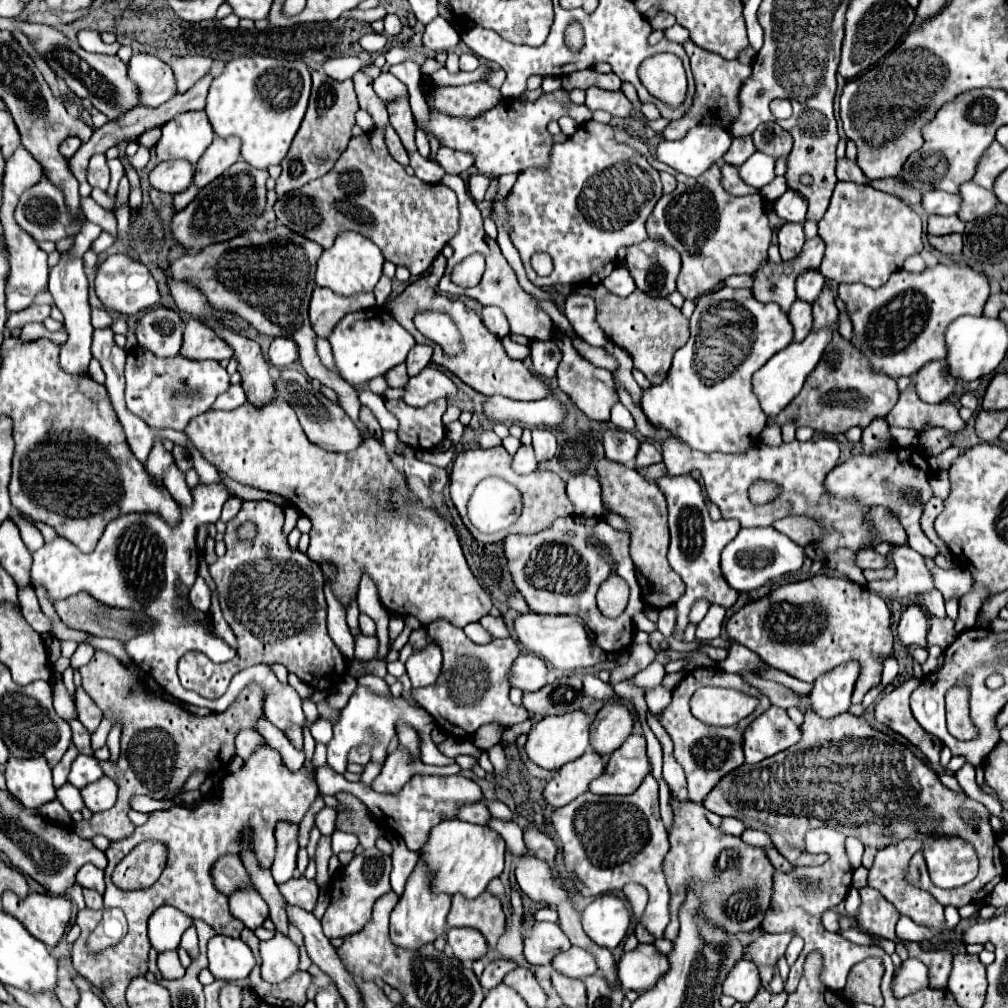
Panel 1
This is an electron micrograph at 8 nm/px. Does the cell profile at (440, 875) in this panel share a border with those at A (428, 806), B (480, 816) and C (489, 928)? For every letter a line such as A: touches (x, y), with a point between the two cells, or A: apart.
A: touches (434, 826)
B: touches (472, 822)
C: touches (466, 896)

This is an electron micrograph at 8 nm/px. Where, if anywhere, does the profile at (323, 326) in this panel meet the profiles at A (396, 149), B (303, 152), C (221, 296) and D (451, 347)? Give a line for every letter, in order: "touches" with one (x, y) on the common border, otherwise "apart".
A: apart
B: apart
C: touches (308, 313)
D: apart

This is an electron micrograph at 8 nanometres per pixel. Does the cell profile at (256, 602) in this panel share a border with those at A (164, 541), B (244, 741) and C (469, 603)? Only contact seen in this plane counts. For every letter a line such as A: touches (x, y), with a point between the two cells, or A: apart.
A: touches (215, 663)
B: apart
C: touches (311, 559)

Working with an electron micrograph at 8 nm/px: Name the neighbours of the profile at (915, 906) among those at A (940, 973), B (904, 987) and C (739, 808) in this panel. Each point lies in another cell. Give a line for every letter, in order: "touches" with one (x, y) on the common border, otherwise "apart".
A: apart
B: apart
C: touches (918, 886)

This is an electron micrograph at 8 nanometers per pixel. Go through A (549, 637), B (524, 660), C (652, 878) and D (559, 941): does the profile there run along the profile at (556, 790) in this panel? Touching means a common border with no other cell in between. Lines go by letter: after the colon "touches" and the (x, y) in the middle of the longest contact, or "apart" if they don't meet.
A: apart
B: apart
C: touches (572, 800)
D: apart

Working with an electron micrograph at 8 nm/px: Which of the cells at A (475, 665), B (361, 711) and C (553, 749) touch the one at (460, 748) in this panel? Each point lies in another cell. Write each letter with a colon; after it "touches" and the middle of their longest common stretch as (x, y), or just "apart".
A: touches (459, 737)
B: touches (443, 753)
C: apart

